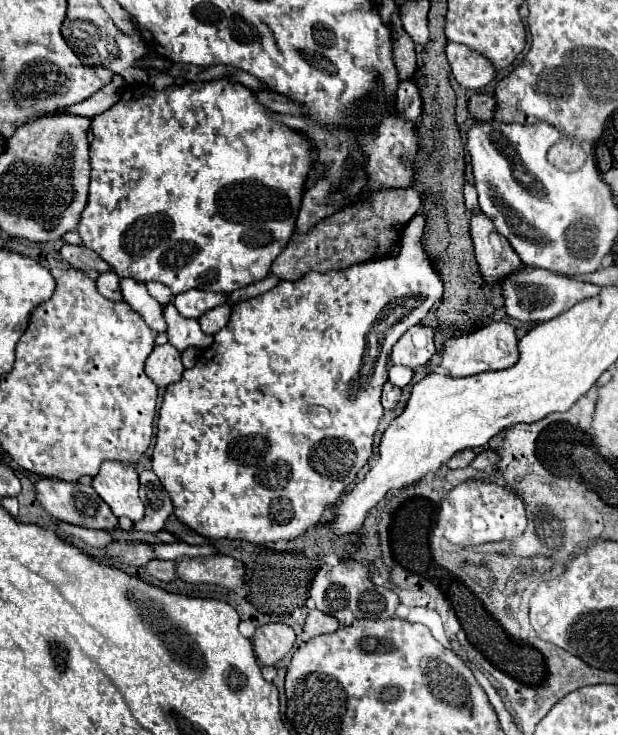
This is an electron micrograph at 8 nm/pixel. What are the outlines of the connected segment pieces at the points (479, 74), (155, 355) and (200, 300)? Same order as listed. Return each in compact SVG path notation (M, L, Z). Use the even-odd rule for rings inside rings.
M448 43L446 57L448 57L454 79L466 89L482 89L496 75L494 67L480 53L460 43Z
M170 343L156 345L146 359L146 375L158 387L166 387L170 383L180 381L182 373L184 373L184 365L180 359L180 351L174 349Z
M190 289L186 293L176 295L174 305L180 311L180 315L190 317L190 319L198 319L206 311L210 311L210 309L226 303L226 299L228 299L228 295L224 295L224 293L210 293L210 291Z

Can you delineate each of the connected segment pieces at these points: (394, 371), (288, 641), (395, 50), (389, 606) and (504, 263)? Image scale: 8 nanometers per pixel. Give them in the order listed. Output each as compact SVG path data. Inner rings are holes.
M390 367L390 383L394 383L400 389L404 389L412 381L412 375L414 375L412 369L406 369L406 367Z
M266 623L252 637L254 653L262 665L274 665L294 645L294 631L284 623Z
M396 29L392 33L392 55L394 63L396 63L396 69L398 69L398 77L400 81L406 81L406 79L412 79L414 73L417 71L415 44L412 43L412 39L402 31L402 29Z
M342 559L338 565L322 563L310 585L310 599L316 607L340 621L350 625L354 619L390 619L400 603L398 595L388 587L378 587L370 581L368 567L356 559Z
M484 213L470 219L470 235L484 283L492 291L502 293L502 281L524 269L522 259L508 245L508 239L494 229L492 221Z

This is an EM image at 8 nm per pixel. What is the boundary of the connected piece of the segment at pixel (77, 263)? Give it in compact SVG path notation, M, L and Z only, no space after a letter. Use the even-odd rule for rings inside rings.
M64 245L60 255L74 269L86 273L92 279L96 279L98 275L102 275L106 271L114 271L110 265L106 265L106 261L102 261L102 257L98 257L98 253L94 253L92 249L84 247L84 245Z

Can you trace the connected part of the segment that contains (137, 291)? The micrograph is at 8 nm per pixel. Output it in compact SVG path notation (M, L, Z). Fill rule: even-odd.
M122 279L120 289L124 295L124 301L146 321L146 325L152 331L156 333L166 331L166 323L162 317L162 305L146 291L144 283L138 283L134 279Z

